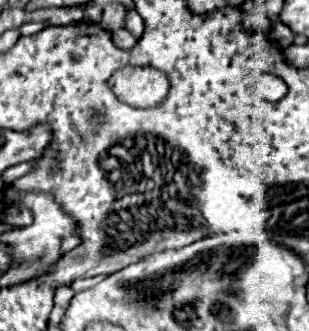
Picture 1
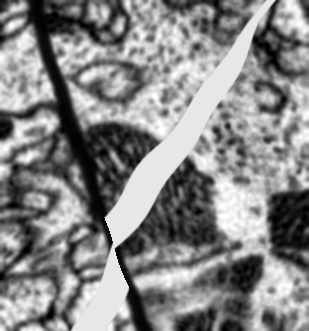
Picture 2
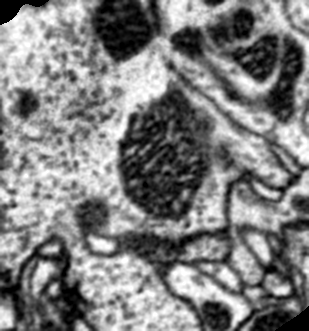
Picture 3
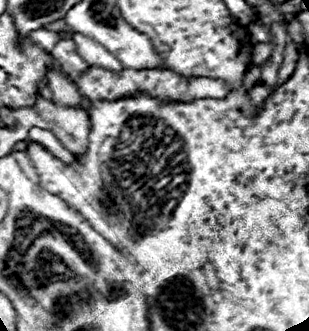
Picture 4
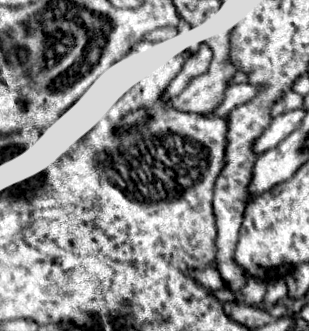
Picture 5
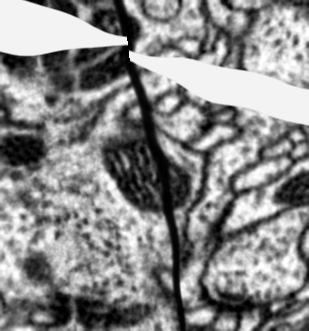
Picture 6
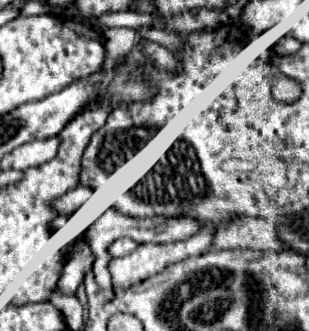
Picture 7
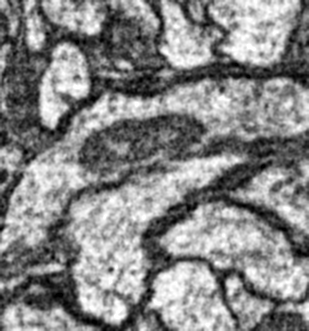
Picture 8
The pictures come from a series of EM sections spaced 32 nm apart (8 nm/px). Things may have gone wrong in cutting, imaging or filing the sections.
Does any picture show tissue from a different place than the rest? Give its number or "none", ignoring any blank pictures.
8

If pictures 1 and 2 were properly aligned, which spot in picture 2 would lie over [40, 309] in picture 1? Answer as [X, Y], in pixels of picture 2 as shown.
[40, 296]

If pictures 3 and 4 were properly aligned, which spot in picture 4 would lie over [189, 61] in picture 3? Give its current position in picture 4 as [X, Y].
[115, 268]

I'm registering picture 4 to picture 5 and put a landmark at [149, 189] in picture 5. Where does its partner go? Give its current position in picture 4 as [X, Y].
[175, 172]

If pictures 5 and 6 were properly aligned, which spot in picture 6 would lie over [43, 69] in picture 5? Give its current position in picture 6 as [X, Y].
[81, 61]

